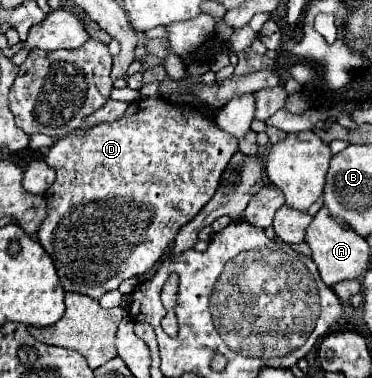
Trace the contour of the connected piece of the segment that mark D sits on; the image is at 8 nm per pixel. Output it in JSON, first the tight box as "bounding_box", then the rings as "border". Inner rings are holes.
{"bounding_box":[37,97,239,299],"border":[[[163,97],[137,99],[129,103],[121,119],[95,125],[87,137],[69,135],[49,147],[45,161],[55,169],[57,179],[45,193],[49,215],[37,239],[51,255],[63,289],[99,299],[117,289],[121,281],[149,271],[173,243],[177,231],[213,197],[221,173],[237,151],[239,143],[221,133],[215,119],[199,107],[171,103]]]}

